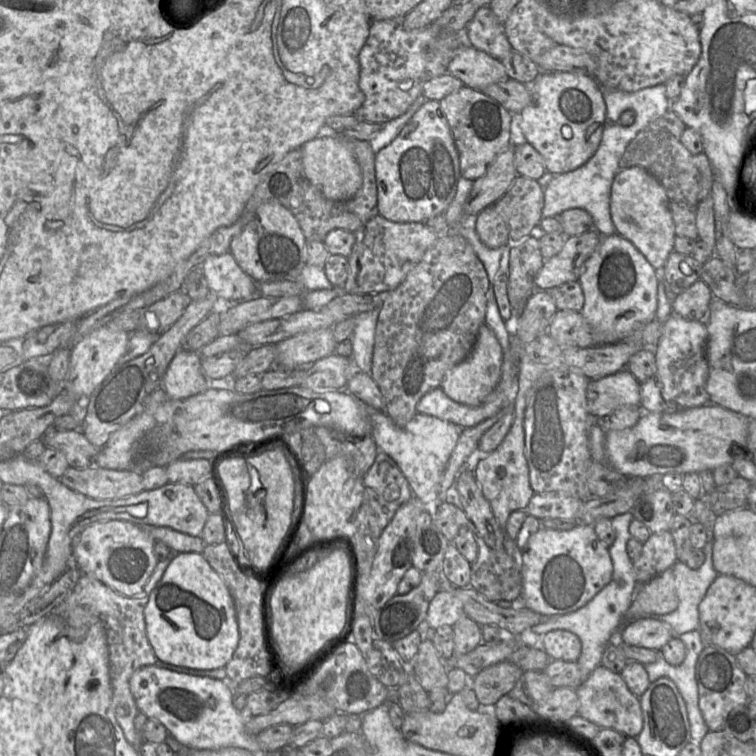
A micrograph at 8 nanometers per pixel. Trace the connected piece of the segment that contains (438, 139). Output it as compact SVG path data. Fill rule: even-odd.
M427 100L399 135L376 153L378 214L398 223L426 222L444 214L461 178L459 153L437 100Z

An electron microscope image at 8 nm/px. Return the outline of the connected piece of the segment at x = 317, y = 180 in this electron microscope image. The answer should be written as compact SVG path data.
M322 133L302 147L302 165L307 180L327 199L345 201L355 196L362 185L362 171L349 148L335 133Z

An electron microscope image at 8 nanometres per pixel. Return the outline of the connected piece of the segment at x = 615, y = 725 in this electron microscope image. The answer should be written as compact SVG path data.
M599 665L576 689L579 699L578 715L598 725L618 731L626 737L640 734L643 728L643 716L639 697L628 689L620 673L615 673Z

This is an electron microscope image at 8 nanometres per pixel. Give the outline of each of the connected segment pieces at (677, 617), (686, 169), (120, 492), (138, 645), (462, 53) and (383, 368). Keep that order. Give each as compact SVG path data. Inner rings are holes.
M710 518L704 524L707 530L707 543L702 549L705 554L703 565L694 570L688 567L685 562L677 561L672 566L679 598L678 607L669 614L645 616L645 618L656 619L668 624L675 636L699 630L699 604L718 576L712 560L714 522L715 518Z
M669 108L663 116L638 132L627 145L619 161L619 170L641 166L654 176L666 191L676 236L697 240L696 210L711 192L714 172L704 152L692 154L681 143L685 128L683 121Z
M91 465L86 468L69 466L59 478L70 489L94 499L117 499L136 495L144 490L142 472L132 470L115 470Z
M168 557L157 563L141 593L134 597L121 595L95 577L82 573L69 595L51 611L52 614L66 617L69 610L73 608L85 608L96 614L103 622L108 645L110 678L113 691L113 713L117 723L123 730L124 737L131 744L136 737L134 719L139 710L130 690L129 679L137 669L143 666L156 664L165 667L165 664L155 656L148 641L144 609L150 592L161 579L171 558Z
M470 44L462 45L455 50L447 72L465 85L480 91L509 78L500 60Z
M440 235L433 246L424 254L422 260L408 273L405 280L394 290L386 293L380 307L376 329L372 358L371 377L376 382L385 401L385 413L397 427L404 427L416 414L418 401L430 390L440 387L446 373L461 363L470 354L476 342L479 328L485 323L487 308L487 291L489 279L483 263L477 257L470 242L461 235Z

